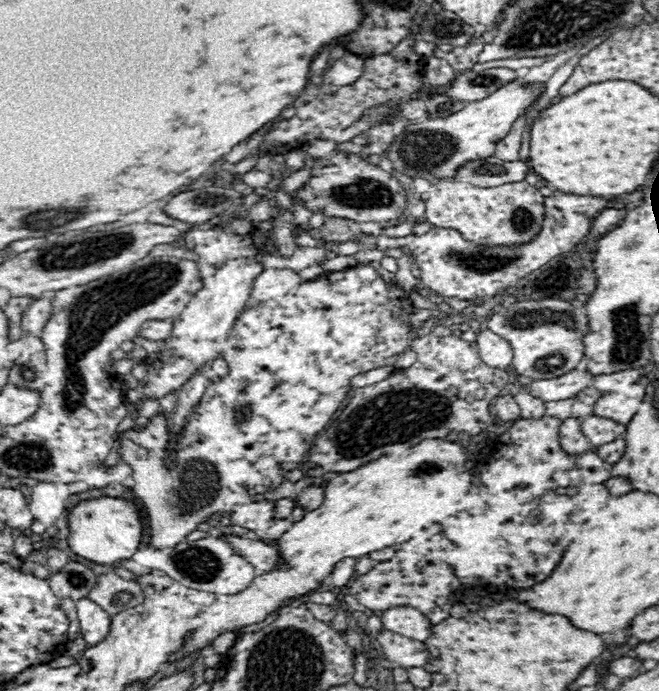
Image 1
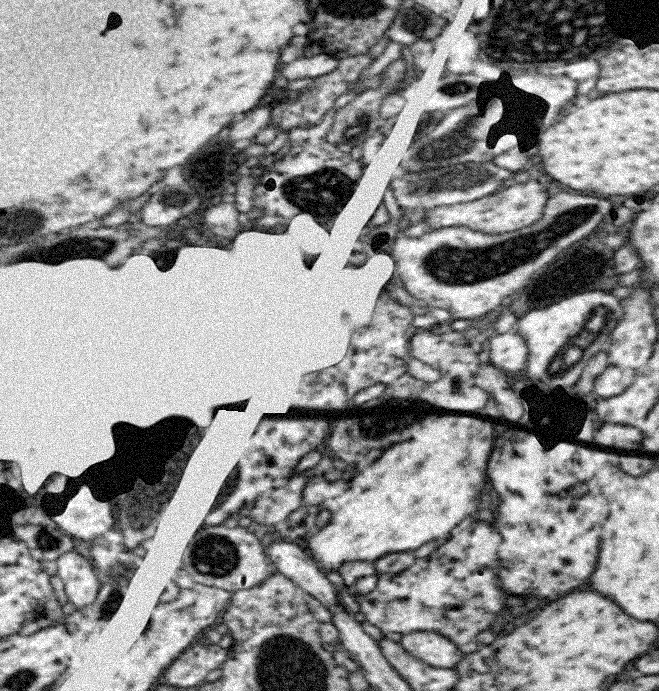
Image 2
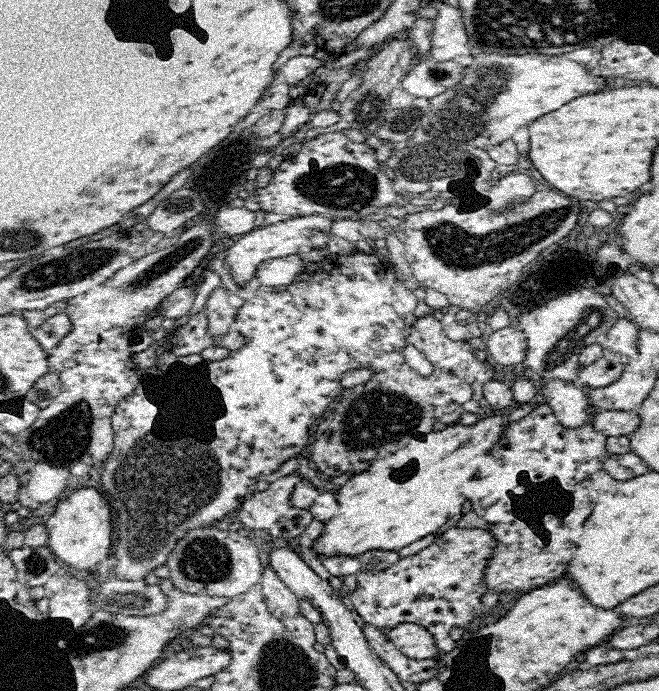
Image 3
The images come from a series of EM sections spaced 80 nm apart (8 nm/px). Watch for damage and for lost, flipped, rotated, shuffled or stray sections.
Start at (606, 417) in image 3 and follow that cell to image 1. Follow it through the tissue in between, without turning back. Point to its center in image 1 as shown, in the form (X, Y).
(601, 430)

